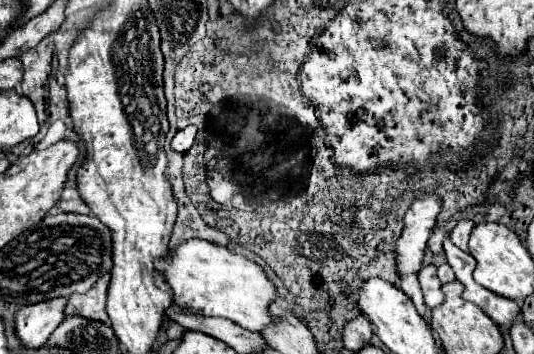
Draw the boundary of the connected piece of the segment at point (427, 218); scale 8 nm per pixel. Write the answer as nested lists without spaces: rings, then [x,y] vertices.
[[[421,196],[421,198],[417,198],[413,204],[411,204],[411,208],[407,210],[407,214],[405,214],[405,228],[403,228],[403,234],[401,234],[401,238],[397,240],[397,268],[399,268],[399,274],[401,274],[401,282],[399,282],[399,286],[401,286],[401,290],[413,300],[413,304],[415,304],[415,308],[417,308],[417,312],[421,314],[421,316],[425,316],[425,302],[423,302],[423,294],[421,294],[421,286],[419,286],[419,282],[417,282],[417,272],[419,272],[419,268],[421,268],[421,262],[423,262],[423,252],[425,252],[425,248],[427,248],[427,240],[429,240],[429,236],[431,236],[431,230],[433,230],[433,226],[435,226],[435,216],[439,214],[439,210],[441,210],[441,200],[439,200],[439,196]]]

